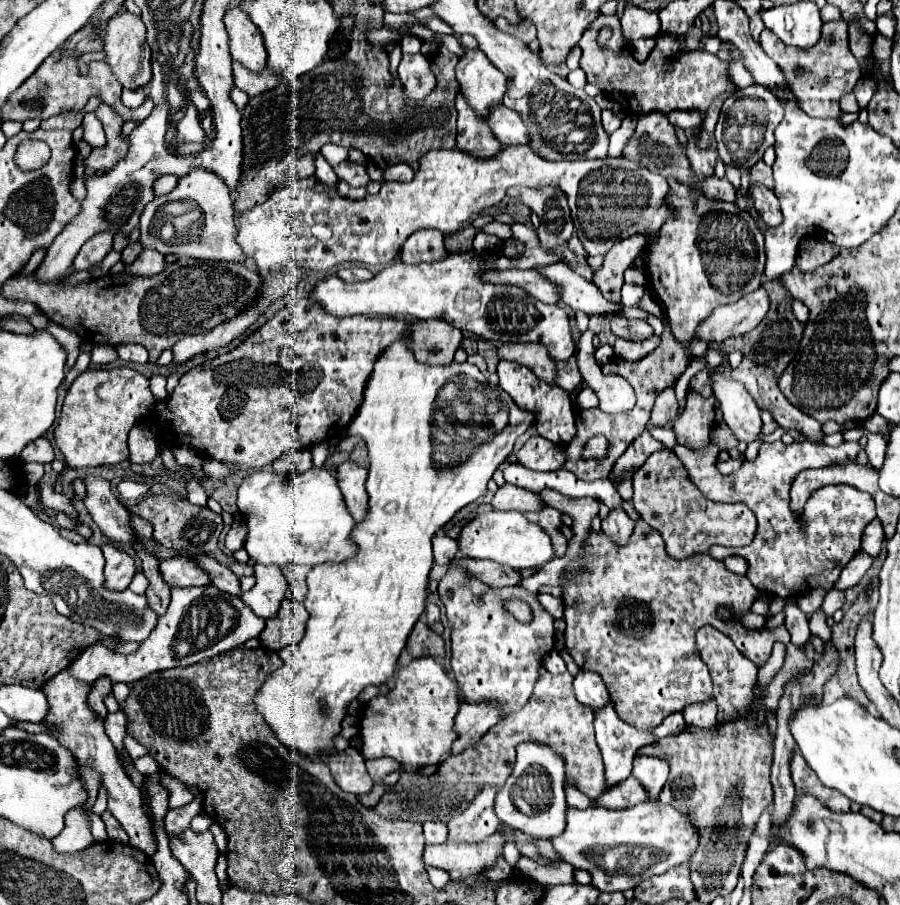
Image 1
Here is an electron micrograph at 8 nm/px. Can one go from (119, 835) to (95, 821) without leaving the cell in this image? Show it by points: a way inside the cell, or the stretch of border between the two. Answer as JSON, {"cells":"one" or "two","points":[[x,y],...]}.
{"cells":"two","points":[[102,817],[102,820],[106,825],[106,830],[109,839]]}

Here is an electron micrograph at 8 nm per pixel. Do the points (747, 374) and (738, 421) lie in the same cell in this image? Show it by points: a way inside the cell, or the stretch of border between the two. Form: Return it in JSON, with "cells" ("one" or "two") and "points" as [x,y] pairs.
{"cells":"two","points":[[728,373],[735,381],[741,382],[746,387],[746,390],[750,393],[750,396],[754,397],[761,411]]}

